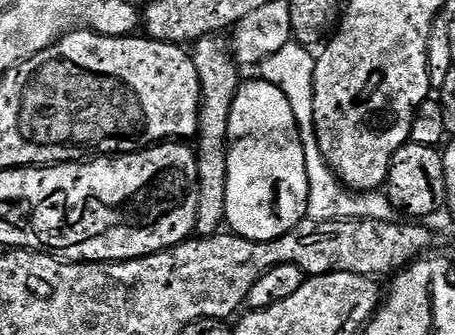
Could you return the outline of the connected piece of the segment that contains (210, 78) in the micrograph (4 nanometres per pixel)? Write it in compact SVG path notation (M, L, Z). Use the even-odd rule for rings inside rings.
M219 35L203 37L194 42L193 56L197 67L197 79L201 79L201 107L199 108L199 132L197 156L193 161L193 172L198 180L197 219L195 233L200 238L216 236L226 222L227 208L227 132L229 131L229 115L233 107L233 99L241 84L240 66L237 64L232 50Z

